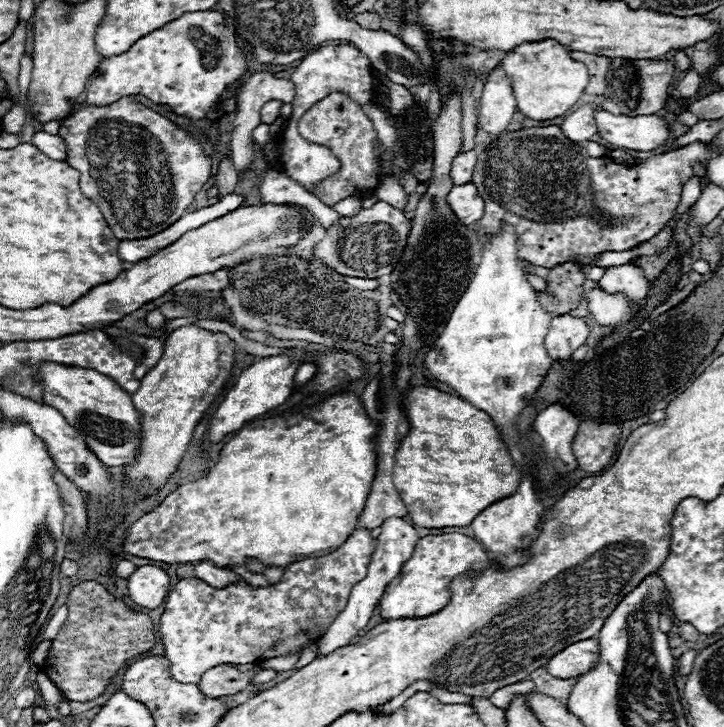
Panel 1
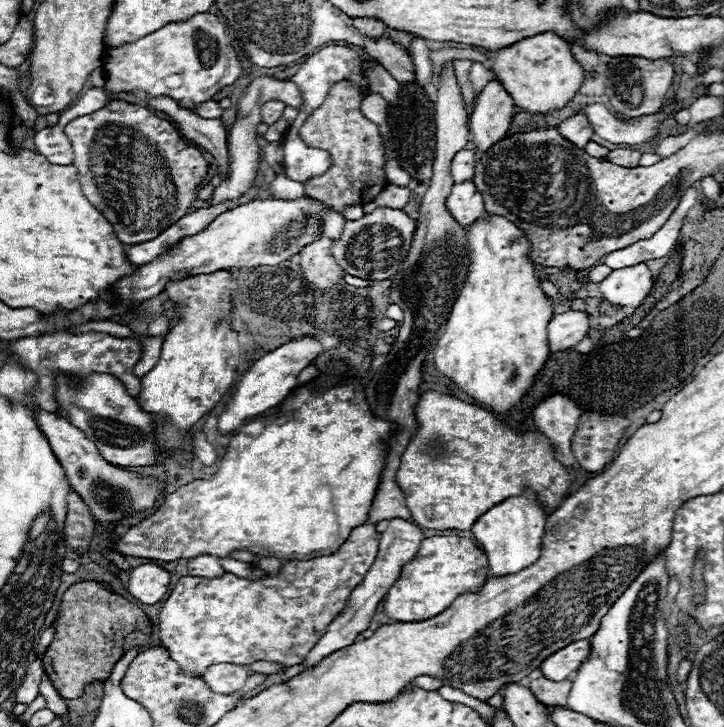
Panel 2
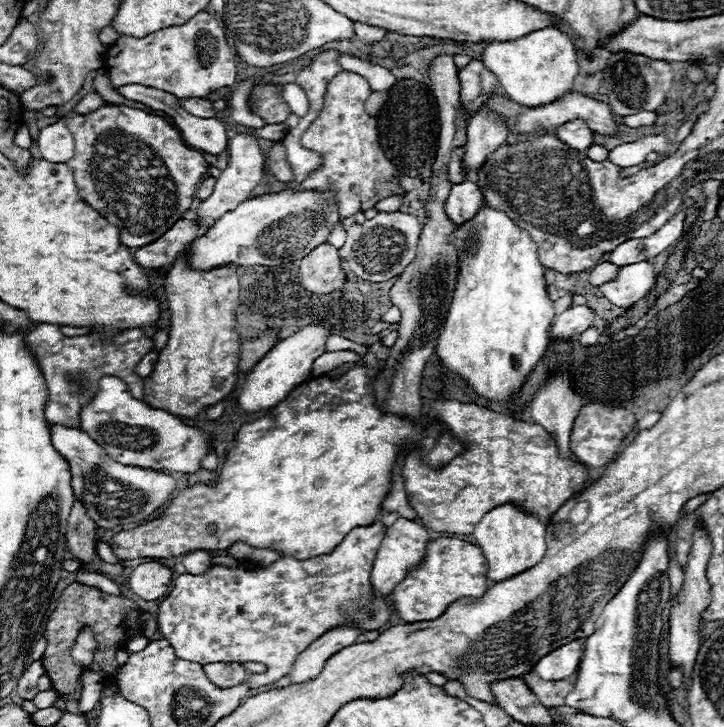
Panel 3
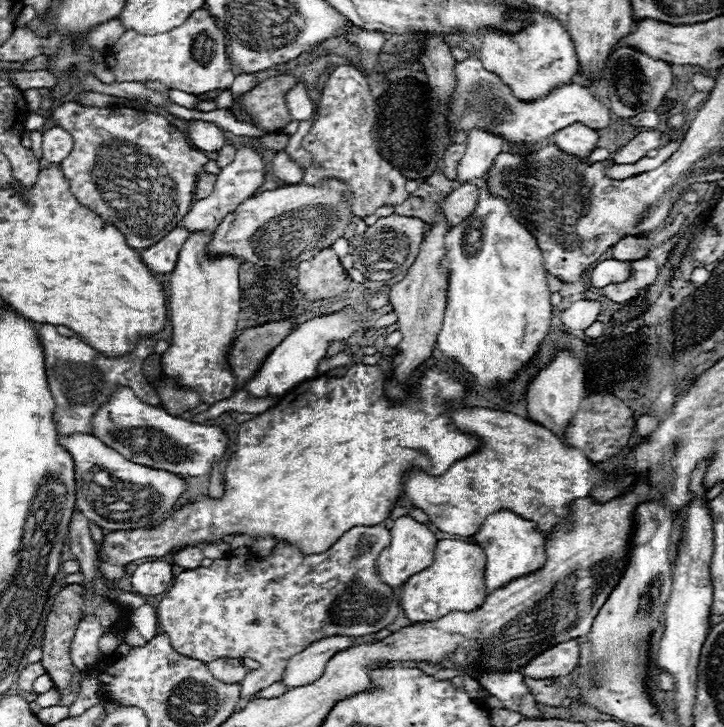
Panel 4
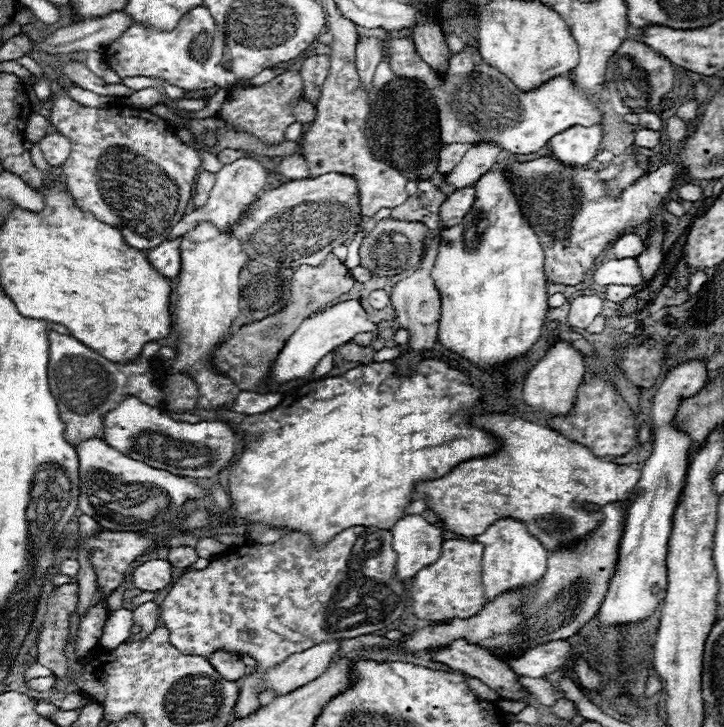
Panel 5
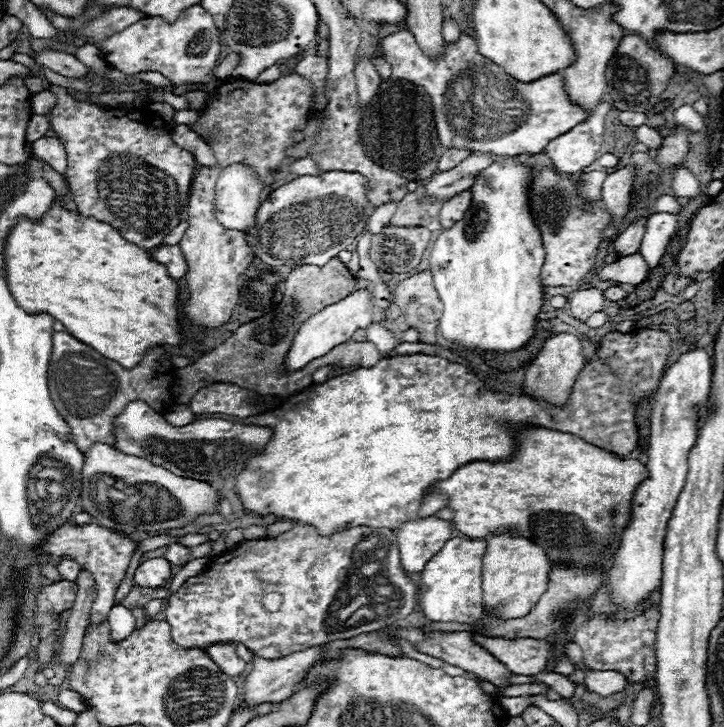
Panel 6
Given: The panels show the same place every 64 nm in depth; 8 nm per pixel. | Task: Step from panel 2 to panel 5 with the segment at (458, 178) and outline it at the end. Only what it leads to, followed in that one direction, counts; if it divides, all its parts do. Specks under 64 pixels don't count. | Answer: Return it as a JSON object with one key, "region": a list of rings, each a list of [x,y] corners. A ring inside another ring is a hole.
{"region":[[[450,144],[450,146],[444,146],[442,152],[440,152],[438,172],[440,174],[448,174],[450,170],[454,170],[454,166],[464,158],[468,148],[470,148],[468,144]]]}

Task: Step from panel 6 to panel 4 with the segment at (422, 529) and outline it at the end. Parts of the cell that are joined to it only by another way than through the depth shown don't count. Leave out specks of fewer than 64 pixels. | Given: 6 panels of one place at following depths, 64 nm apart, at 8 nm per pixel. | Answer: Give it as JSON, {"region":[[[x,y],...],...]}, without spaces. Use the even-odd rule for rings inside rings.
{"region":[[[410,516],[396,518],[392,522],[390,534],[392,534],[392,542],[382,552],[382,558],[378,560],[378,570],[382,574],[382,580],[396,588],[396,586],[402,586],[410,576],[414,576],[416,572],[428,568],[434,562],[434,552],[436,552],[438,538],[426,524],[420,524]]]}

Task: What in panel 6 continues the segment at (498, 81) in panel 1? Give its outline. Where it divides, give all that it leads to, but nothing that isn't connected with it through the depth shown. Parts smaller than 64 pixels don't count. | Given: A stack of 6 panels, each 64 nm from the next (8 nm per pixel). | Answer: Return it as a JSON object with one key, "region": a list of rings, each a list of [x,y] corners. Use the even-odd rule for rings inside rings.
{"region":[[[472,152],[462,164],[458,164],[452,170],[446,172],[436,172],[428,182],[426,182],[426,198],[432,202],[452,198],[454,194],[468,190],[474,184],[474,178],[478,176],[478,170],[484,170],[494,162],[492,154],[480,154]]]}

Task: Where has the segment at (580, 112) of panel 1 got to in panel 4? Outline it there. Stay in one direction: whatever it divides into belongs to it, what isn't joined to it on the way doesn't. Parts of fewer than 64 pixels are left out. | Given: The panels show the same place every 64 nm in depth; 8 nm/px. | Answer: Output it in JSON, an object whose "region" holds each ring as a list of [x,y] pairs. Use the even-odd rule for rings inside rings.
{"region":[[[576,122],[574,126],[566,126],[566,130],[558,130],[558,134],[552,134],[548,138],[548,142],[556,144],[562,152],[582,160],[596,148],[598,130],[592,130],[592,128]]]}

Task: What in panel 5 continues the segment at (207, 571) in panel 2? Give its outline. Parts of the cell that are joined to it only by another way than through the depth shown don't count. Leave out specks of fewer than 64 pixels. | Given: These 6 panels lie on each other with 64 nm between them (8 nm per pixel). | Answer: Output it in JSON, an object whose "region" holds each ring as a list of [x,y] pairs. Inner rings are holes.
{"region":[[[178,546],[178,548],[170,548],[168,550],[168,562],[176,568],[188,568],[190,564],[194,564],[198,560],[196,550],[190,546]]]}

